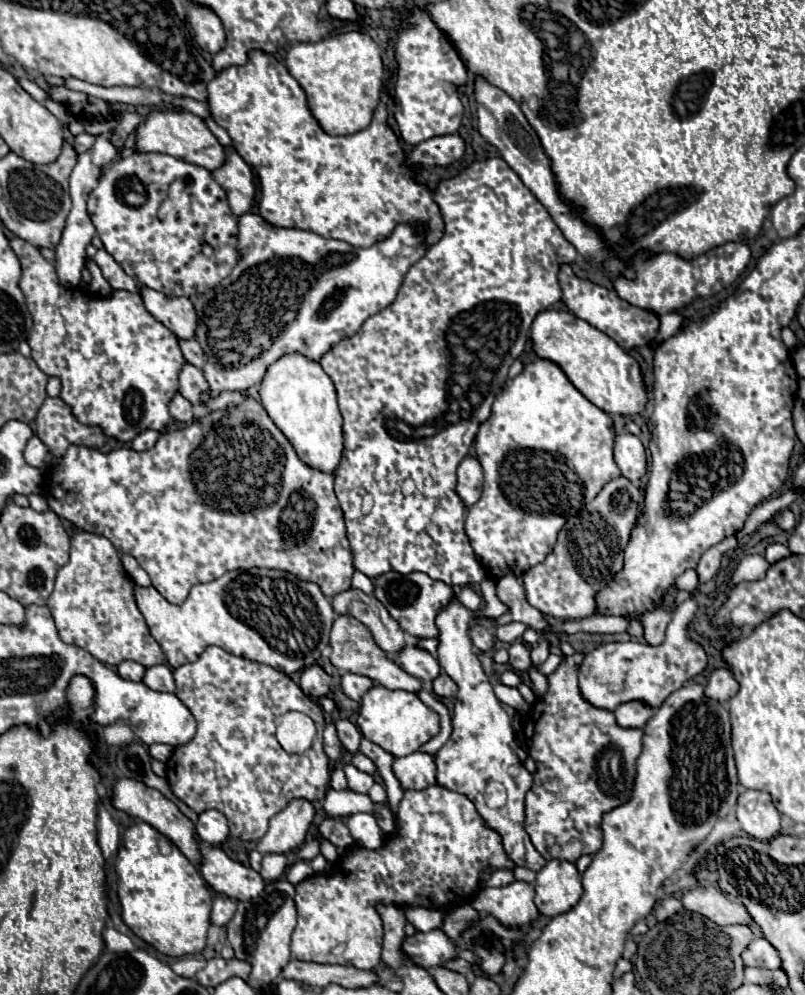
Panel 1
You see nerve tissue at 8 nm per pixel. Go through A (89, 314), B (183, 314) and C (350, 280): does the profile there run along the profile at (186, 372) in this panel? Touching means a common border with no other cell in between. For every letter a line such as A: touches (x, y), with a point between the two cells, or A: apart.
A: touches (178, 376)
B: apart
C: touches (207, 384)

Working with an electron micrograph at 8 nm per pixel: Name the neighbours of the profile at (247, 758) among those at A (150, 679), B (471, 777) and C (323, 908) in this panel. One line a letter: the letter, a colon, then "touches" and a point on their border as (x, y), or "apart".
A: touches (174, 681)
B: apart
C: apart

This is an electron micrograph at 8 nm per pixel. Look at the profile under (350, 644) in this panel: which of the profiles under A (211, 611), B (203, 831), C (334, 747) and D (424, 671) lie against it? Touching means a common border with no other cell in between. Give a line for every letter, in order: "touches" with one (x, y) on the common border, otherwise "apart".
A: touches (330, 630)
B: apart
C: apart
D: touches (408, 672)

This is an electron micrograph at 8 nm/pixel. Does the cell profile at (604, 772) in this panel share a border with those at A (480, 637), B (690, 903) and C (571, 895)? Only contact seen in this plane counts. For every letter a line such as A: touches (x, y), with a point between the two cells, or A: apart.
A: apart
B: apart
C: touches (561, 860)

